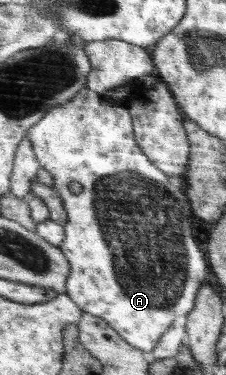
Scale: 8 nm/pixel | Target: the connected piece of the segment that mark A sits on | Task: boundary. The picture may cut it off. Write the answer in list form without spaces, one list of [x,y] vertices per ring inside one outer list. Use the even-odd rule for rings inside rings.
[[[86,87],[82,88],[78,95],[74,96],[69,102],[58,105],[54,104],[42,116],[42,119],[28,131],[34,155],[37,157],[41,167],[49,170],[52,174],[53,188],[61,194],[65,209],[68,211],[68,221],[63,225],[65,236],[59,245],[71,267],[66,282],[65,293],[73,298],[83,312],[102,318],[112,329],[117,330],[130,345],[137,346],[138,349],[141,349],[149,357],[153,349],[157,347],[162,334],[173,325],[174,320],[180,315],[187,315],[187,313],[193,311],[199,289],[202,288],[204,279],[208,275],[207,259],[204,259],[204,252],[200,251],[200,247],[196,245],[196,239],[192,235],[192,224],[196,220],[185,190],[174,187],[170,183],[170,177],[162,173],[149,160],[149,157],[142,153],[141,146],[137,144],[136,134],[133,132],[133,116],[129,109],[124,105],[113,105],[112,100],[102,93],[96,93]],[[72,182],[79,183],[82,186],[80,193],[70,191],[69,185]]]

